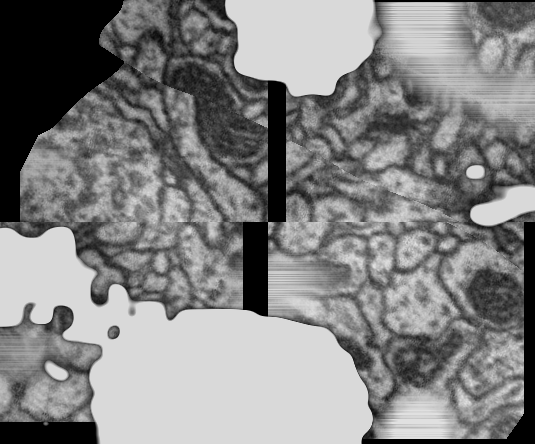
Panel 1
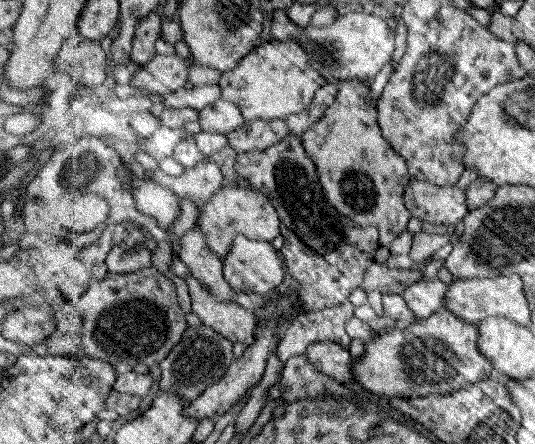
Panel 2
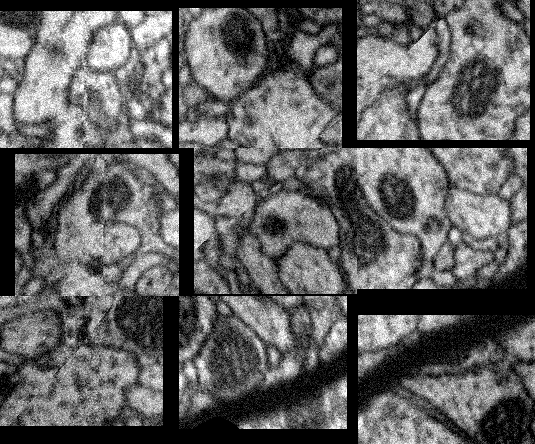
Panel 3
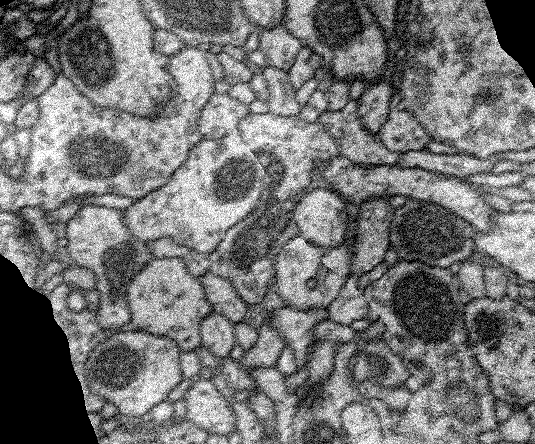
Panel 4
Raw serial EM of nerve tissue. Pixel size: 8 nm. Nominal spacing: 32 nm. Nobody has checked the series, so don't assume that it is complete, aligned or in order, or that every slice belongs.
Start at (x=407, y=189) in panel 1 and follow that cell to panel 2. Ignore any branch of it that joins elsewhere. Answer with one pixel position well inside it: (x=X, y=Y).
(x=188, y=152)

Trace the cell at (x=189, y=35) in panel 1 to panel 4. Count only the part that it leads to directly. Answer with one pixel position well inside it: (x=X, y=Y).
(x=496, y=284)

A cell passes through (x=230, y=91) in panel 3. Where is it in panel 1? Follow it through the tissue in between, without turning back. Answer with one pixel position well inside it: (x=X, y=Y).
(x=487, y=279)

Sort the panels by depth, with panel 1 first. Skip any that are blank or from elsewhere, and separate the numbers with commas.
1, 4, 2, 3

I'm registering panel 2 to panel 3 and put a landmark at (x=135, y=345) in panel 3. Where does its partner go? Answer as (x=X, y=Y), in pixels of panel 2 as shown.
(x=109, y=357)

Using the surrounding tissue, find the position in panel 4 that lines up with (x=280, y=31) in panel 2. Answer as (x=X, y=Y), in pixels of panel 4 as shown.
(x=116, y=313)

